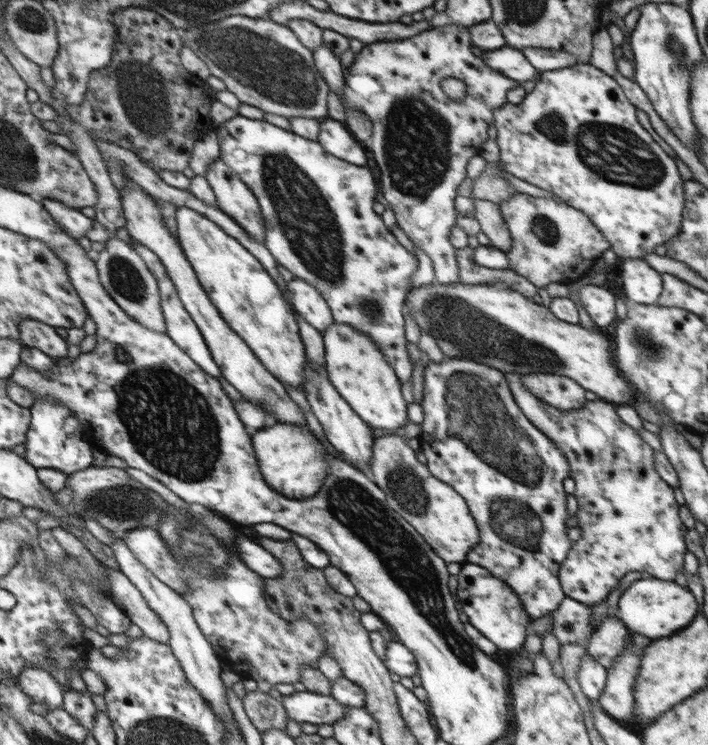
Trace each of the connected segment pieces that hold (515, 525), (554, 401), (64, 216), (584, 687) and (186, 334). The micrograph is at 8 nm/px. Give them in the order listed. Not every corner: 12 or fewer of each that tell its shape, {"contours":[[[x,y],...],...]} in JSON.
{"contours":[[[445,357],[424,370],[418,439],[465,498],[467,559],[532,622],[558,570],[568,458],[505,372]],[[528,374],[534,397],[562,412],[586,404],[586,389],[566,376]],[[47,198],[44,203],[64,230],[76,240],[96,220],[78,208]],[[586,653],[576,673],[581,691],[597,700],[607,668]],[[146,243],[133,247],[157,276],[169,336],[207,374],[220,380],[197,324],[184,308],[163,258]]]}

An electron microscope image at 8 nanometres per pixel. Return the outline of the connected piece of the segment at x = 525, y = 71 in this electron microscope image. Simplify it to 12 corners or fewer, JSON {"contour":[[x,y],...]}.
{"contour":[[512,48],[484,51],[483,61],[520,84],[539,74]]}

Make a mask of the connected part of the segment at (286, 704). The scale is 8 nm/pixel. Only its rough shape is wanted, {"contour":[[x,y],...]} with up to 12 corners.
{"contour":[[313,691],[283,696],[287,717],[302,724],[331,724],[345,705]]}

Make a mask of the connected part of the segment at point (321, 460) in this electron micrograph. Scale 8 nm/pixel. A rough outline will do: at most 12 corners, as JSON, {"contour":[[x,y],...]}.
{"contour":[[308,426],[254,431],[266,482],[286,498],[321,490],[331,455]]}

